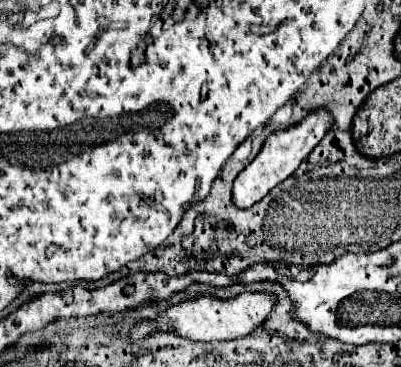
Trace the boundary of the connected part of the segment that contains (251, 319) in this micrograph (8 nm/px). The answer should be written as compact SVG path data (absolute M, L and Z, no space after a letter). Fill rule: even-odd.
M245 292L225 302L215 300L211 296L197 296L193 302L185 302L185 304L167 308L167 312L163 316L157 316L155 322L149 322L149 320L143 322L139 328L131 330L131 336L137 340L137 338L151 334L153 330L175 330L177 334L185 338L193 338L193 340L207 340L207 342L233 340L233 338L247 336L255 326L259 326L267 318L271 306L273 306L273 298L269 294Z

